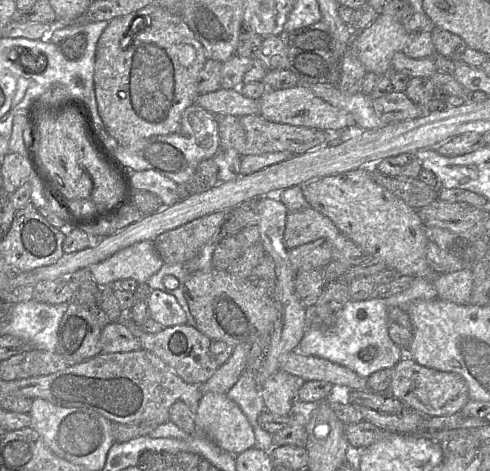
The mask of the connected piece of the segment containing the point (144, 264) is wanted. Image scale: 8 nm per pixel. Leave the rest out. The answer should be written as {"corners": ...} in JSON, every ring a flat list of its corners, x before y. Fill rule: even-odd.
{"corners":[[141,241,130,245,108,259,92,265,89,270,98,286,112,286,118,280,146,281,157,273,163,261,153,241]]}

